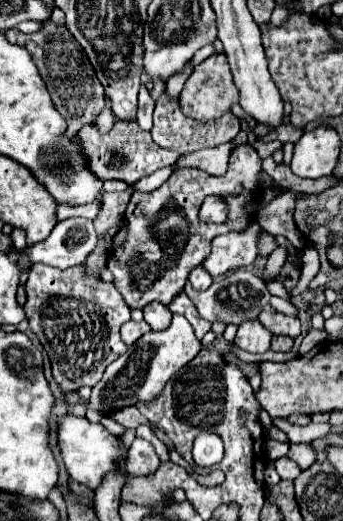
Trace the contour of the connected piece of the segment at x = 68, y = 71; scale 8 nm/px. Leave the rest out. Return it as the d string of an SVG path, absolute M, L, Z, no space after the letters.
M44 21L42 31L34 33L34 35L18 31L18 45L24 47L29 41L32 41L36 47L26 47L26 49L32 55L32 61L38 67L40 77L44 79L46 89L50 91L50 97L52 97L52 103L54 103L56 111L68 123L66 137L72 137L86 123L94 123L96 117L100 115L100 111L104 109L104 105L106 105L104 87L98 81L98 77L96 77L90 61L86 59L86 53L76 43L76 39L66 31L66 27L54 27L52 21Z

